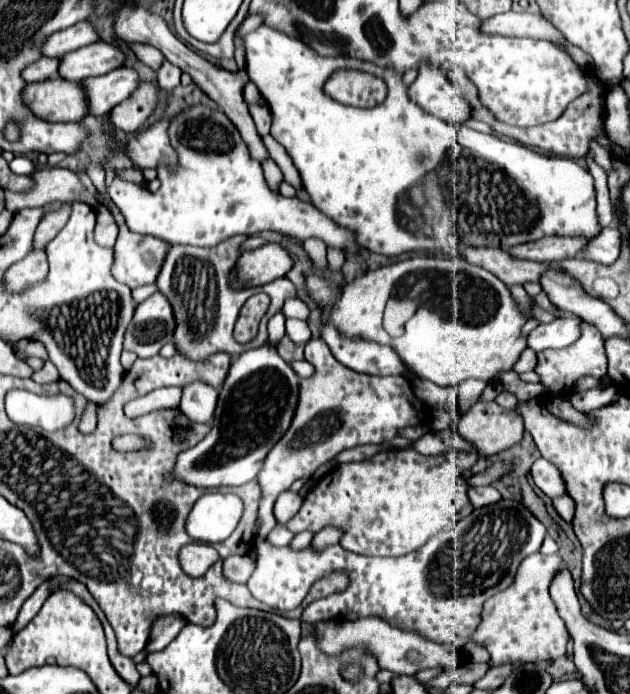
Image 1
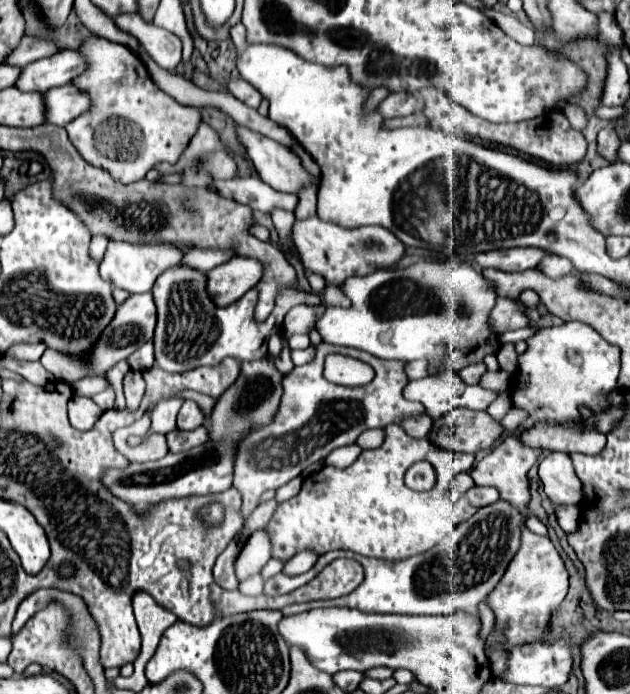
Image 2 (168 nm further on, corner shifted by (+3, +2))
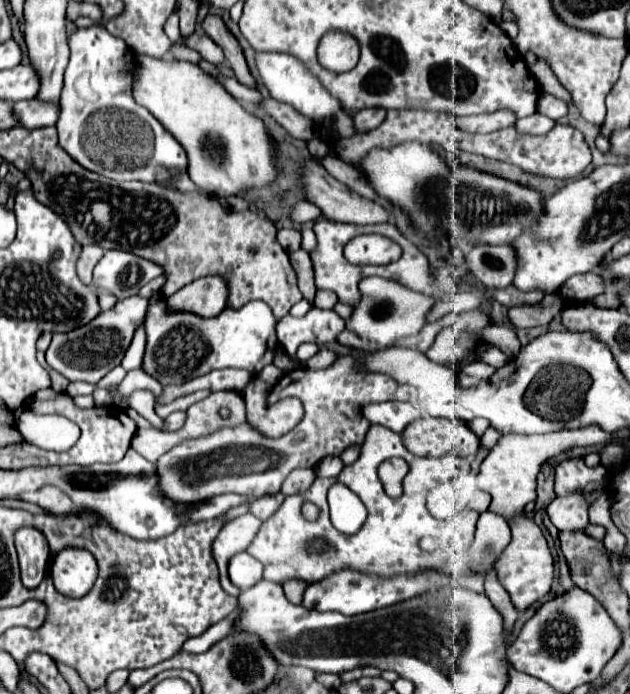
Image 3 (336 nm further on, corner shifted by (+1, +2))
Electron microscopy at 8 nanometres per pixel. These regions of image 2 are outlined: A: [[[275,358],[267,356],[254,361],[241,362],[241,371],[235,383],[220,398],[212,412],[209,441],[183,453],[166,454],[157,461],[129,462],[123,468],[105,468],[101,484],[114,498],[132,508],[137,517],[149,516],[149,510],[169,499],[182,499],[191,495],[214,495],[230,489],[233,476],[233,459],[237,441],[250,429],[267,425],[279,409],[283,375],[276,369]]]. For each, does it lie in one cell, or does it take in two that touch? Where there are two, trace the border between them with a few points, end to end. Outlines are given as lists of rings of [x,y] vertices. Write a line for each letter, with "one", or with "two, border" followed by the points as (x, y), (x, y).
A: one

